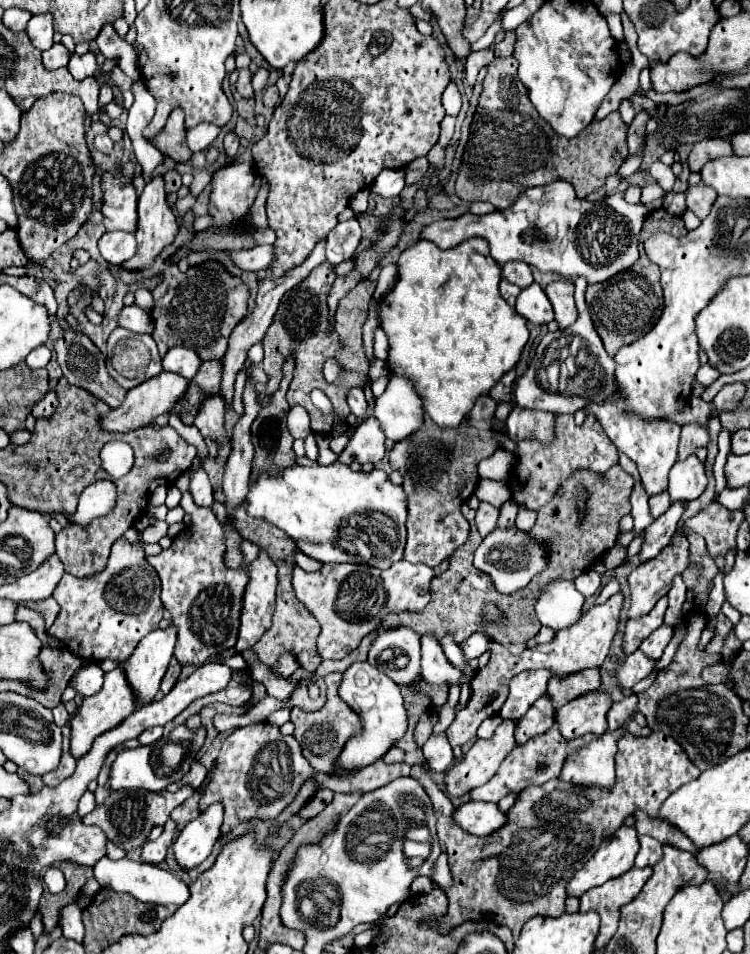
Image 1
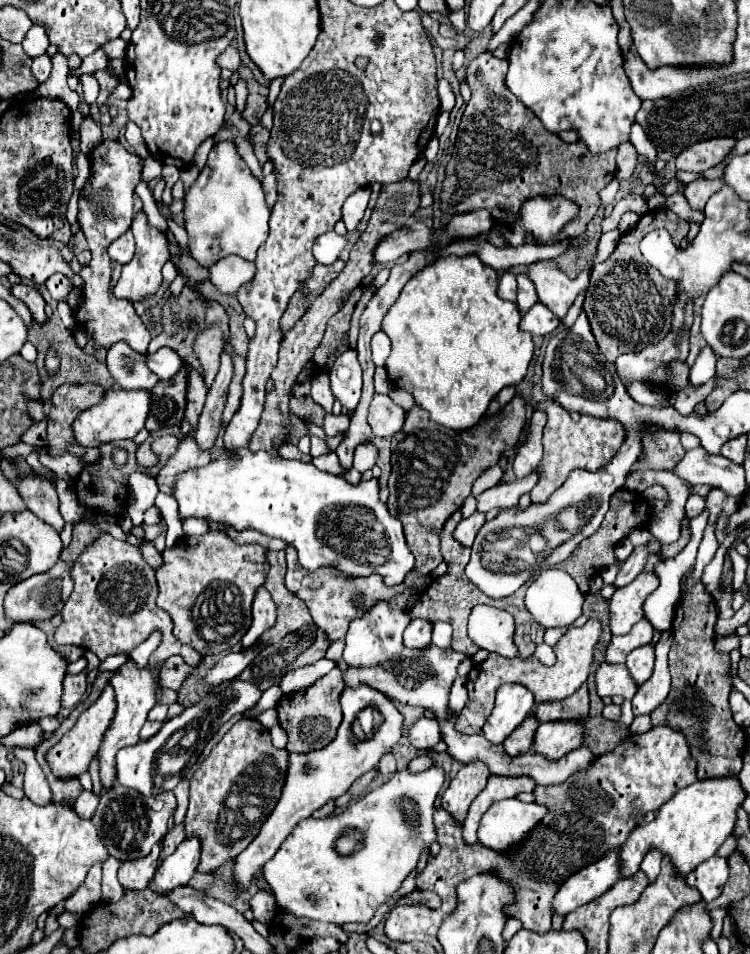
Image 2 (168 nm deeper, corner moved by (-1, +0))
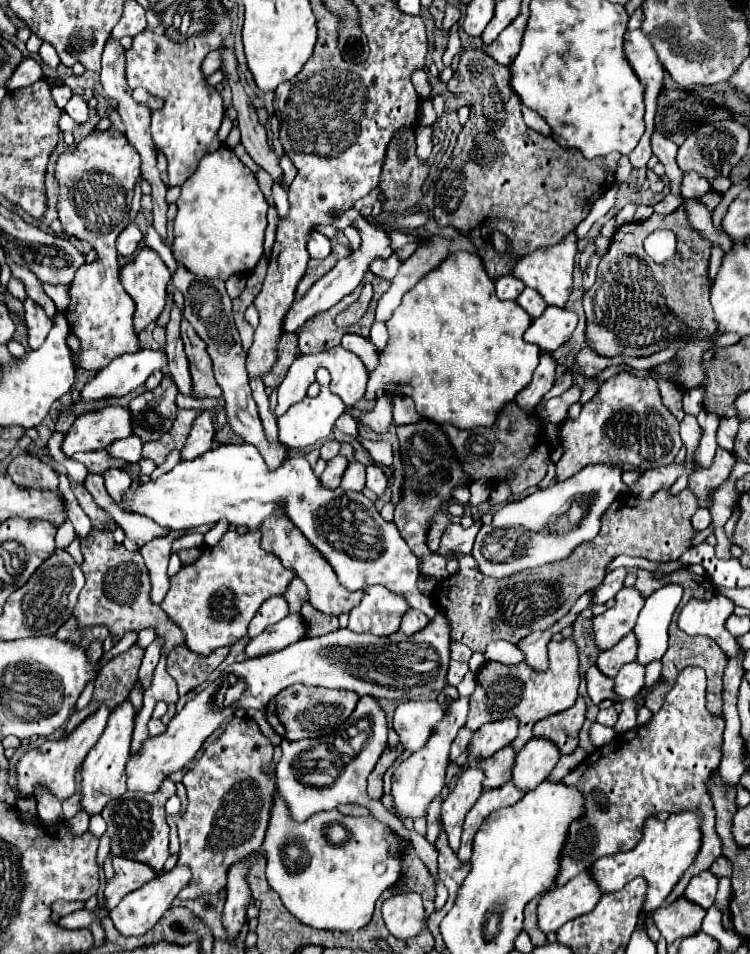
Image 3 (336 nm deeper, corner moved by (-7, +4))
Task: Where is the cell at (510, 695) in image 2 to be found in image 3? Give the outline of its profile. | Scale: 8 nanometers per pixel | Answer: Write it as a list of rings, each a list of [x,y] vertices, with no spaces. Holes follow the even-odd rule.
[[[504,717],[488,721],[472,735],[470,757],[492,757],[498,749],[510,745],[518,733],[518,717]]]

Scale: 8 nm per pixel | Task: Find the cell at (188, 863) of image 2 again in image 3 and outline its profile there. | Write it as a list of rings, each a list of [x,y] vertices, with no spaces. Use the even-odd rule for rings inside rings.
[[[176,865],[176,867],[170,869],[170,871],[158,873],[156,879],[152,879],[152,881],[146,883],[146,885],[142,885],[142,887],[136,889],[134,893],[128,893],[128,895],[120,901],[120,905],[118,905],[114,911],[110,911],[110,917],[112,917],[112,921],[114,921],[114,927],[118,927],[118,931],[124,933],[126,937],[146,933],[148,929],[152,929],[152,927],[158,923],[158,919],[164,915],[164,911],[170,909],[172,901],[176,899],[176,895],[180,893],[180,889],[186,887],[188,881],[190,881],[190,869],[188,869],[188,865]]]

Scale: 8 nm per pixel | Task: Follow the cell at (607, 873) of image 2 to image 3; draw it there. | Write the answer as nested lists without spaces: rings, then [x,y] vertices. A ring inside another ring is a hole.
[[[582,871],[566,885],[548,891],[538,903],[538,925],[544,933],[558,931],[566,921],[588,913],[600,901],[600,885],[590,871]]]

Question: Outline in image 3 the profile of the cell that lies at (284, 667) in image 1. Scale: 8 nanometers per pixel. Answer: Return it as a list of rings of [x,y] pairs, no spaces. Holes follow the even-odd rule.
[[[310,603],[302,607],[300,615],[304,617],[308,625],[308,635],[306,637],[320,637],[326,633],[332,633],[338,629],[338,619],[336,617],[326,617],[324,613],[318,613]]]

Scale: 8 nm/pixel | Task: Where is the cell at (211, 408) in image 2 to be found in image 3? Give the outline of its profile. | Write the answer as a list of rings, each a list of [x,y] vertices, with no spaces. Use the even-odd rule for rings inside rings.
[[[212,409],[202,411],[202,415],[194,421],[188,441],[182,449],[182,459],[194,459],[212,449],[214,443],[214,425],[212,425]]]

